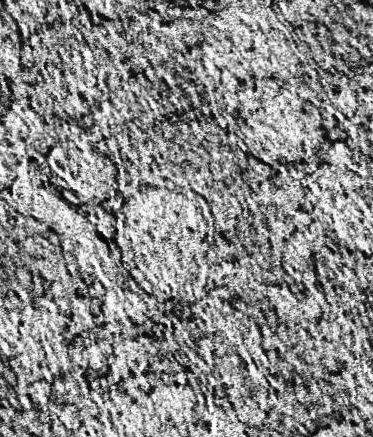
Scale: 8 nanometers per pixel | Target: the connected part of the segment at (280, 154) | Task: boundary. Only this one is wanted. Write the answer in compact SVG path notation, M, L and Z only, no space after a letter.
M250 77L238 91L240 109L236 125L250 155L258 161L274 165L286 161L312 159L326 133L334 127L334 115L322 99L322 91L304 81L278 81L272 77Z

